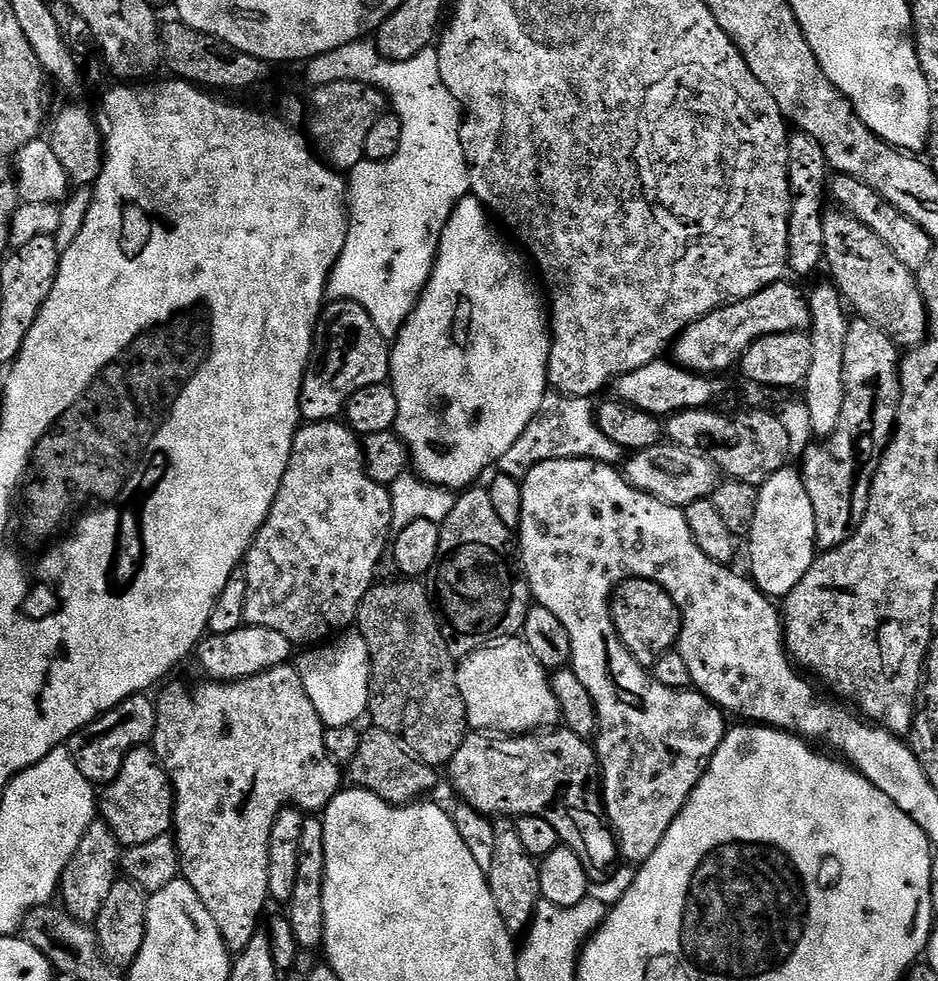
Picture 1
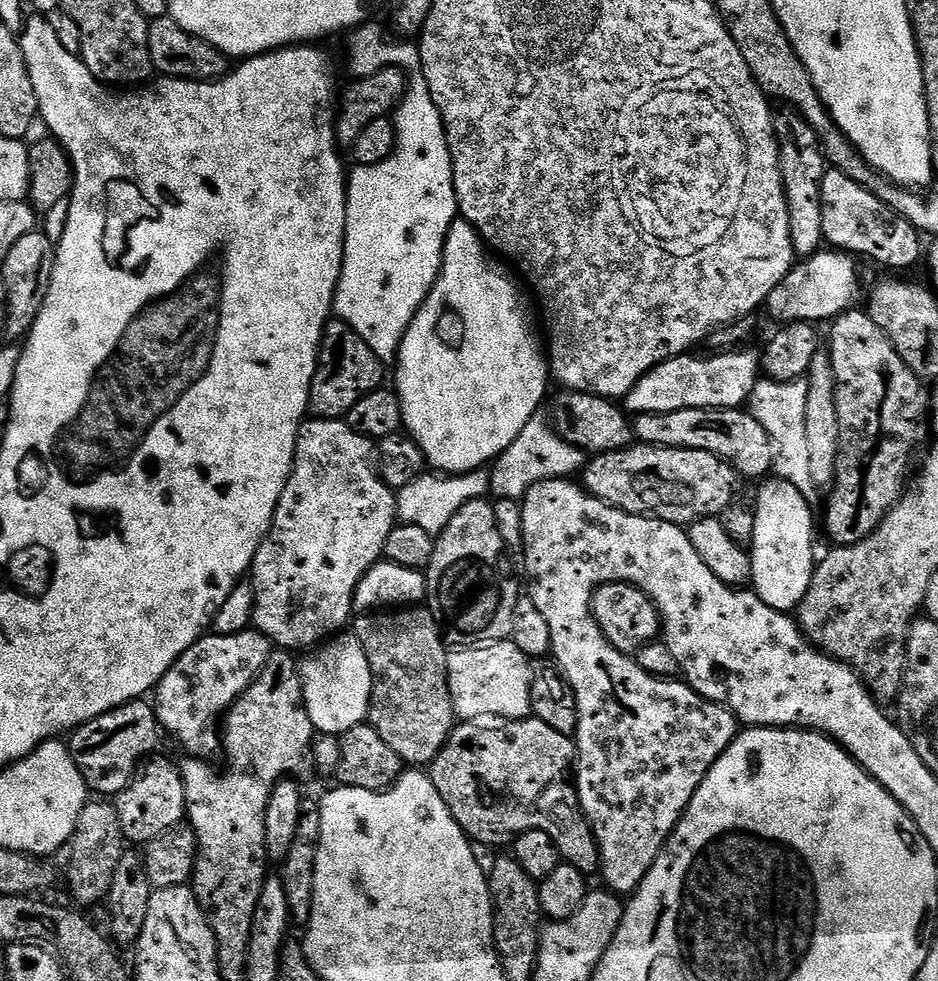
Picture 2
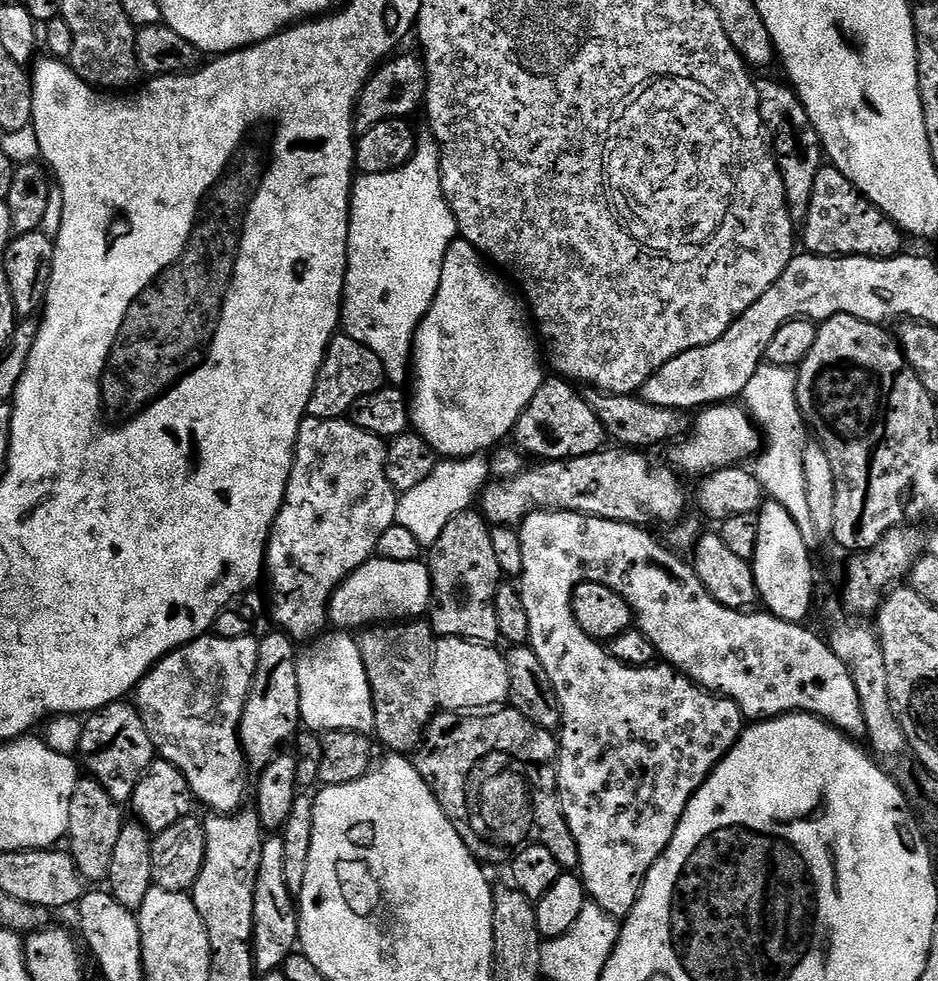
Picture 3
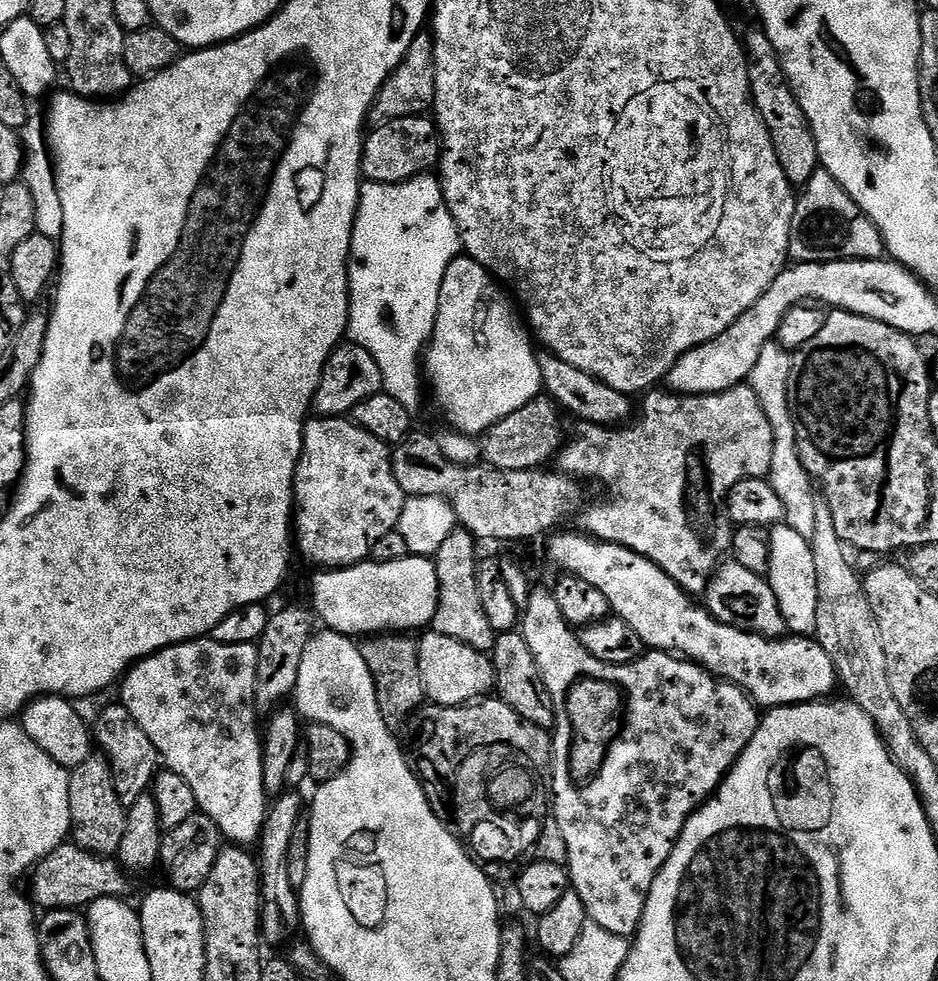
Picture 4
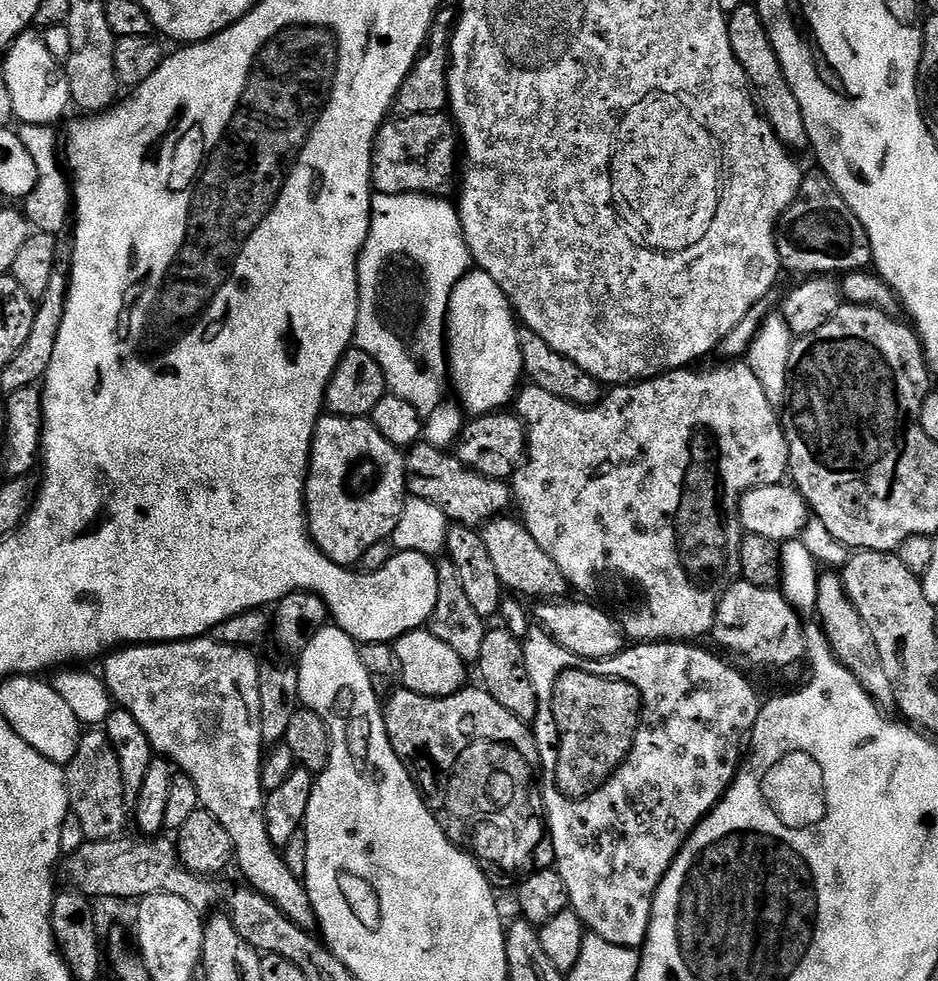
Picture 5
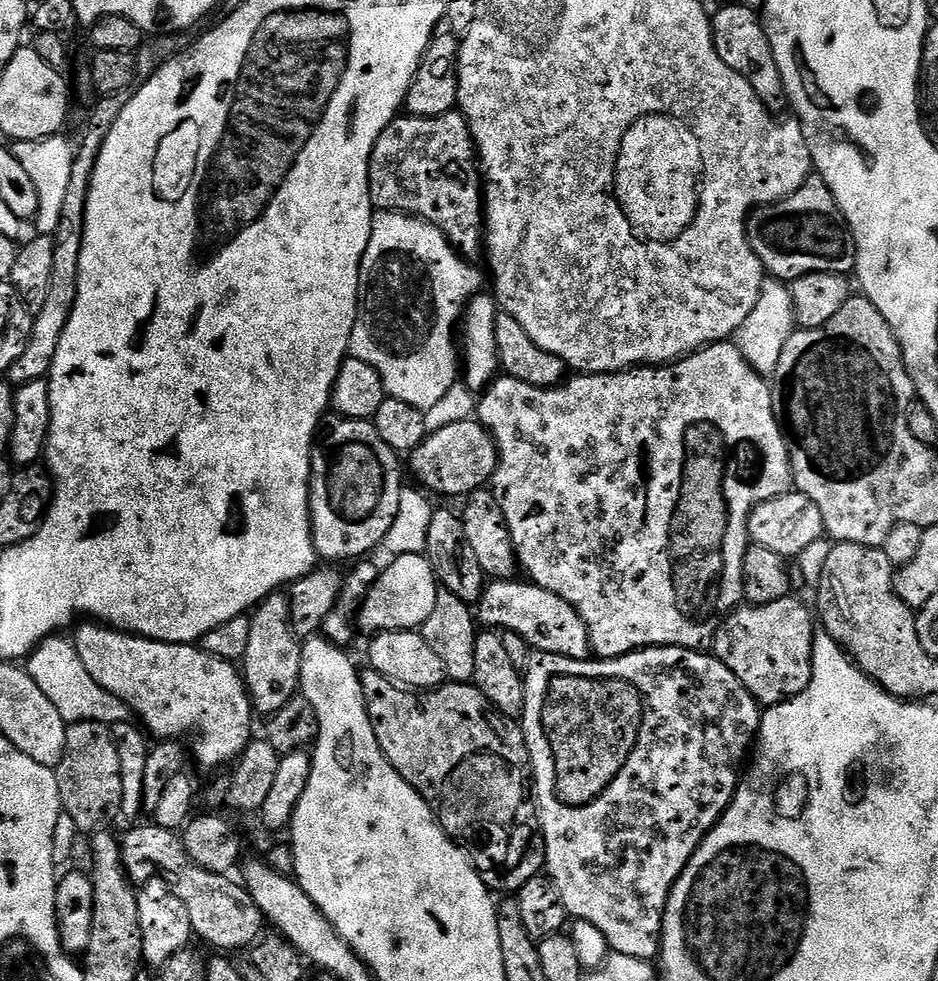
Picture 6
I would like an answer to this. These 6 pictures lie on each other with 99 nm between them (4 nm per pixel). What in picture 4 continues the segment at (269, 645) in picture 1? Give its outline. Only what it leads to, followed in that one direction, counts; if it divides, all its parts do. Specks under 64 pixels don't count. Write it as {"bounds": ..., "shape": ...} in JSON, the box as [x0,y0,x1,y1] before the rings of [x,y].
{"bounds":[118,638,270,846],"shape":[[[210,638],[188,640],[139,660],[118,684],[119,703],[146,730],[146,738],[154,742],[163,767],[178,774],[178,778],[186,778],[190,790],[194,790],[197,809],[218,826],[221,837],[232,846],[252,846],[259,841],[270,803],[262,778],[264,746],[261,725],[256,725],[258,709],[254,703],[259,653],[256,644],[226,646]]]}

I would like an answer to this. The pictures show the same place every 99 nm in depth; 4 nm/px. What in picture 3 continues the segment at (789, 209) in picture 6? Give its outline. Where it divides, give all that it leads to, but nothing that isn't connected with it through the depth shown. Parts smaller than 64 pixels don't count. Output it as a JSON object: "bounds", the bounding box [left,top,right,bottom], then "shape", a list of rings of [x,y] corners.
{"bounds":[802,166,905,260],"shape":[[[821,166],[818,178],[814,178],[814,194],[810,194],[810,206],[802,228],[803,251],[813,256],[873,256],[876,260],[889,260],[892,256],[901,255],[903,248],[900,247],[905,240],[900,227],[885,212],[875,208],[837,168],[831,166]]]}

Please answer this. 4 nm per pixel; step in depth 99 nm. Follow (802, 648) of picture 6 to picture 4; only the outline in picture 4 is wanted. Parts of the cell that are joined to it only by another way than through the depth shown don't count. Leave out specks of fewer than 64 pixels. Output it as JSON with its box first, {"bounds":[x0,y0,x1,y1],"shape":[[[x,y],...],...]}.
{"bounds":[702,558,788,638],"shape":[[[731,558],[725,559],[712,573],[712,579],[702,593],[702,604],[715,620],[743,632],[769,638],[780,638],[788,632],[787,623],[779,610],[778,598],[768,580],[738,566],[738,562]]]}

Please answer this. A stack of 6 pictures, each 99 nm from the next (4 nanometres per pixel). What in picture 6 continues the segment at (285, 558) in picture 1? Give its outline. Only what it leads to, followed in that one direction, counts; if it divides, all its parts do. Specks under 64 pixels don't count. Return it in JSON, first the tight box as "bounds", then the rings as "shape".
{"bounds":[312,418,406,562],"shape":[[[347,418],[337,419],[337,424],[328,432],[328,437],[319,441],[312,458],[312,537],[316,543],[316,555],[321,561],[336,562],[332,560],[355,561],[357,558],[367,557],[372,551],[383,545],[390,526],[394,526],[394,517],[398,515],[398,502],[402,502],[402,494],[406,491],[404,484],[404,472],[400,469],[401,457],[380,436],[372,420],[349,420]]]}

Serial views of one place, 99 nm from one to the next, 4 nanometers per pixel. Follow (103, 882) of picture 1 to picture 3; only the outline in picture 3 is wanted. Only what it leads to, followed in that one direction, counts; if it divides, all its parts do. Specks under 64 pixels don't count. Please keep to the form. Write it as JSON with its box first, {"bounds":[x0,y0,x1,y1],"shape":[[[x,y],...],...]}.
{"bounds":[66,778,126,881],"shape":[[[81,778],[76,783],[74,798],[70,798],[70,822],[66,848],[74,858],[85,881],[107,881],[114,846],[118,842],[118,833],[122,831],[122,826],[126,823],[126,816],[120,812],[123,812],[121,805],[116,804],[114,798],[110,798],[110,794],[106,794],[106,790],[97,780]]]}

